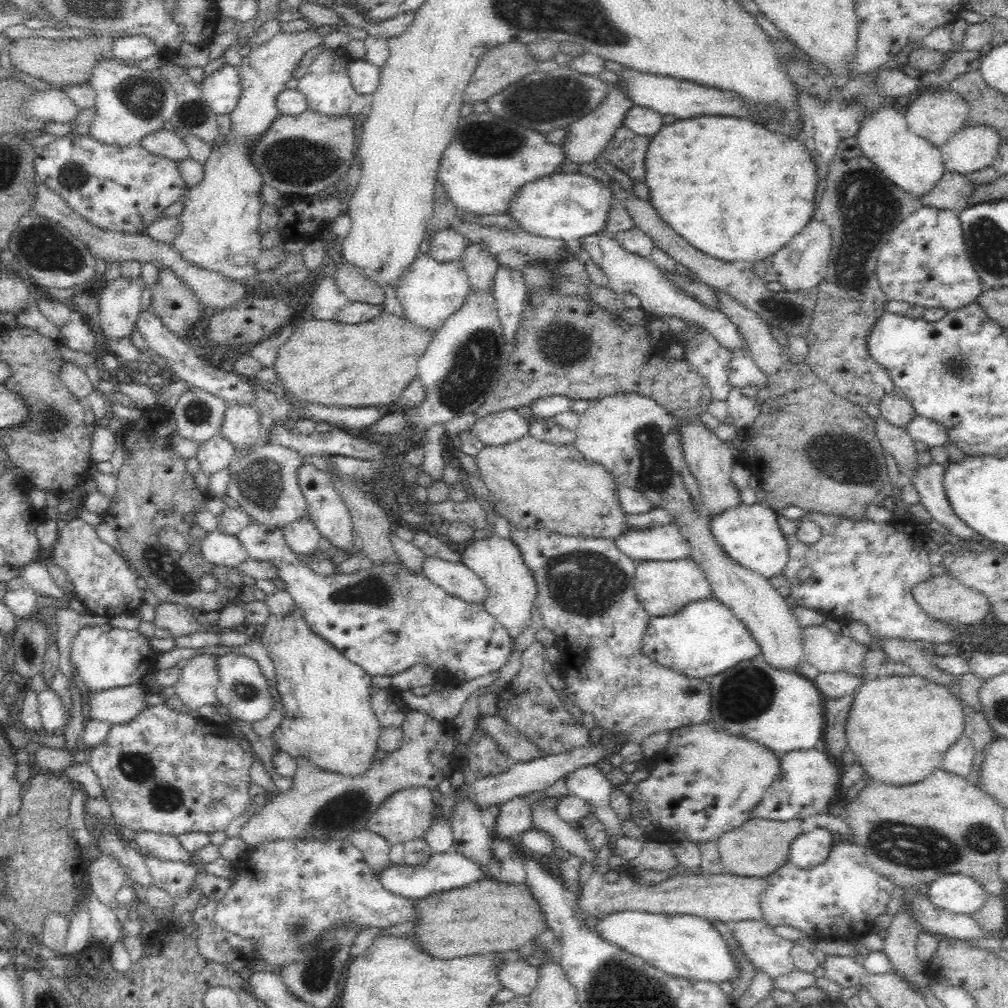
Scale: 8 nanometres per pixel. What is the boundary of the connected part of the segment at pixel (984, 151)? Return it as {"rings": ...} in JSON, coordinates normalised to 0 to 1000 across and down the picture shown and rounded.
{"rings":[[[956,125],[932,148],[938,168],[959,174],[983,166],[993,141],[986,126]]]}

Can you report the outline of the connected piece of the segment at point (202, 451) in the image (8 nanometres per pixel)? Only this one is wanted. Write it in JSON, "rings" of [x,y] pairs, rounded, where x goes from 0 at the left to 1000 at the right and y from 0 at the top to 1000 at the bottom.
{"rings":[[[218,429],[214,430],[214,433],[197,442],[194,454],[198,460],[198,469],[209,475],[210,471],[228,465],[233,456],[233,447],[230,439],[222,436]]]}

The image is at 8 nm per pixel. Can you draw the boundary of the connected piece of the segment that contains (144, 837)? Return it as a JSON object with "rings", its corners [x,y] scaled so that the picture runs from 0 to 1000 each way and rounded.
{"rings":[[[137,823],[133,828],[132,839],[140,846],[161,853],[193,855],[191,846],[183,842],[173,828]]]}

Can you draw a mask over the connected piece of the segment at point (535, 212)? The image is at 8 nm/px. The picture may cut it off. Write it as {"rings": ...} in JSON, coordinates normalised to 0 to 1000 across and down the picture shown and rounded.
{"rings":[[[548,172],[520,183],[508,194],[502,212],[512,219],[513,226],[526,232],[564,240],[598,230],[603,210],[609,202],[605,186],[599,179],[576,172]]]}

